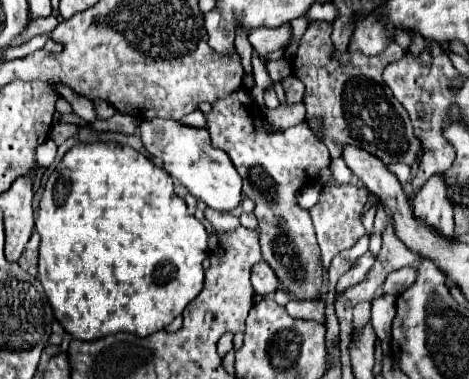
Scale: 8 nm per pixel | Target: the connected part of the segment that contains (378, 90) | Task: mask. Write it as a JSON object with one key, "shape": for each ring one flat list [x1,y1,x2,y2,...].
{"shape":[[312,21,310,27,306,29,306,33,300,39,298,51,296,51,294,61,292,61,292,73,306,85,306,95,304,95,306,119,320,117,324,121,324,145,328,147,330,157,336,159,338,153,340,153,340,147,354,145,354,147,360,147,360,149,368,151,370,155,382,159,384,163,394,163,394,161,400,161,400,163,406,163,406,165,416,163,420,143,412,133,412,123,408,119,408,113,394,99,392,91,386,87,386,83,382,79,384,67,402,59,404,49,400,45,392,43,392,39,390,39,390,45,386,47,386,51,382,51,380,55,374,55,374,57,366,57,358,51,338,53,332,45,330,35,332,35,332,25,330,23]]}

